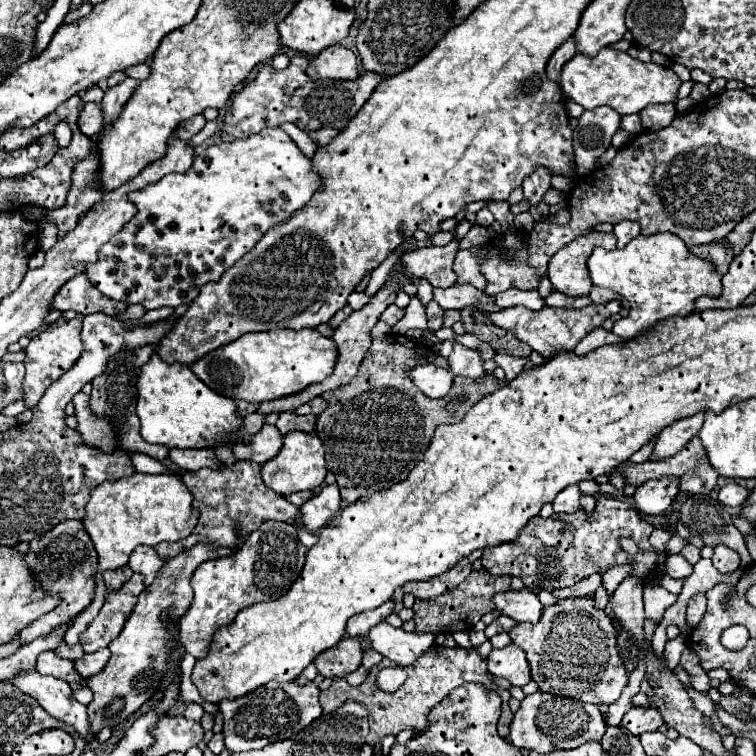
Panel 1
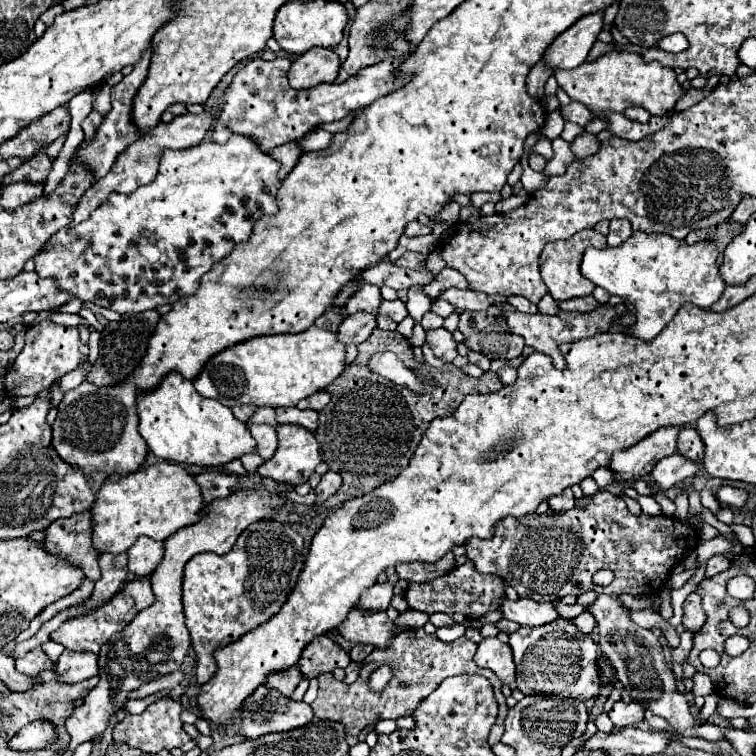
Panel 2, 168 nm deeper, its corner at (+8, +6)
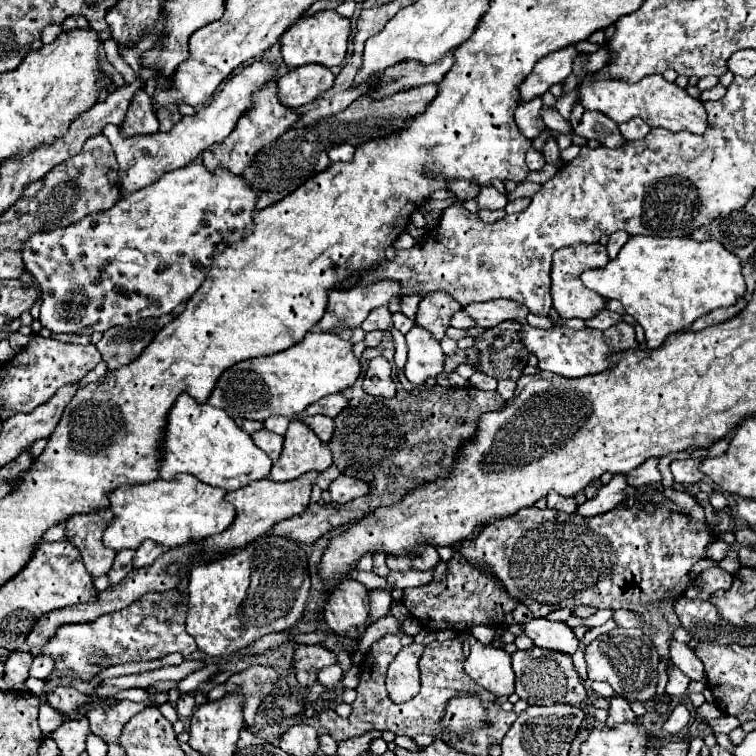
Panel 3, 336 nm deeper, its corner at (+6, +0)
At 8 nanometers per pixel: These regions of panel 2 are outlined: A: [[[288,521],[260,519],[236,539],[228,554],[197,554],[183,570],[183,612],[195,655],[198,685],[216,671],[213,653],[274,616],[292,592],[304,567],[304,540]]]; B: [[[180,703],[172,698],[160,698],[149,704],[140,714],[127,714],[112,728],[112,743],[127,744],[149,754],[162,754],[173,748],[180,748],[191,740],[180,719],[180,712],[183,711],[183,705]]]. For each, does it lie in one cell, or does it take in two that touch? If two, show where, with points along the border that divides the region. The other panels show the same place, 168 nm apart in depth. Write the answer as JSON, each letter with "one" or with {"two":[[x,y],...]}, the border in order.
{"A":"one","B":"one"}

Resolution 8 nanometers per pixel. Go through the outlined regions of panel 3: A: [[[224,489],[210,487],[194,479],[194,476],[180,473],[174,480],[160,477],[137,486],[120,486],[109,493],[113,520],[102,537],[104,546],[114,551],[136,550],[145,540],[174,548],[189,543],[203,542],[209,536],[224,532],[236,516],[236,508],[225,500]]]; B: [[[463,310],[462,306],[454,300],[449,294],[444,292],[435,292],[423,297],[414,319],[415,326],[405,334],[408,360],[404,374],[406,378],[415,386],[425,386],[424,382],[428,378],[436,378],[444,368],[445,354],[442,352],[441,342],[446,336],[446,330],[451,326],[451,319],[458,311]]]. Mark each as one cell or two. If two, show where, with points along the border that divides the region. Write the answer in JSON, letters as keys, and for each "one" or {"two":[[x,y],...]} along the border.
{"A":"one","B":{"two":[[415,326],[423,327],[440,342]]}}

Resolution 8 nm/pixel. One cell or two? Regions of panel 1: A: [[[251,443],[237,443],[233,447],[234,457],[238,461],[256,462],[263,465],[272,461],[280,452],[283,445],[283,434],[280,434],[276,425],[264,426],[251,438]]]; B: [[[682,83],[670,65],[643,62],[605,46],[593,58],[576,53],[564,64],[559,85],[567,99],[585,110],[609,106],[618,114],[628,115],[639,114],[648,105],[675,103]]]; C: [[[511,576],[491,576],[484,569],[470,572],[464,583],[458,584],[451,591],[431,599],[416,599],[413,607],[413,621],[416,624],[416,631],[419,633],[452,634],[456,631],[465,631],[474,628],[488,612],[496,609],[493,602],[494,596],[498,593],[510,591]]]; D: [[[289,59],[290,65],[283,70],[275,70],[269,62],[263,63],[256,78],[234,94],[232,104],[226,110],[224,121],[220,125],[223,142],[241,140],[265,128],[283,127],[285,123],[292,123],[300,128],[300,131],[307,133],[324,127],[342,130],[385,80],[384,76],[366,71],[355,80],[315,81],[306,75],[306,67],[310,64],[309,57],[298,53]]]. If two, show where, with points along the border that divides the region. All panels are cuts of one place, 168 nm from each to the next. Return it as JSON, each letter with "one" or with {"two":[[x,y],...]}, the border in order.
{"A":"one","B":"one","C":"one","D":"one"}

